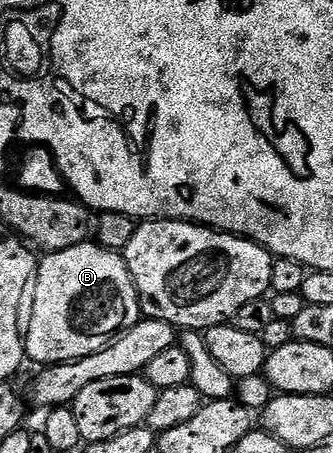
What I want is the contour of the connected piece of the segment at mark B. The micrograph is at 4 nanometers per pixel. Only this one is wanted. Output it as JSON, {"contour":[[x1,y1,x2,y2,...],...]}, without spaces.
{"contour":[[95,241,79,243,70,249,49,251,39,260,30,287,32,308,26,311,26,326,23,328,24,353,29,360,39,365,69,363,90,353,98,353,108,346,122,331,129,331,140,322,142,312,136,296,136,286,128,272,123,254,100,246]]}

